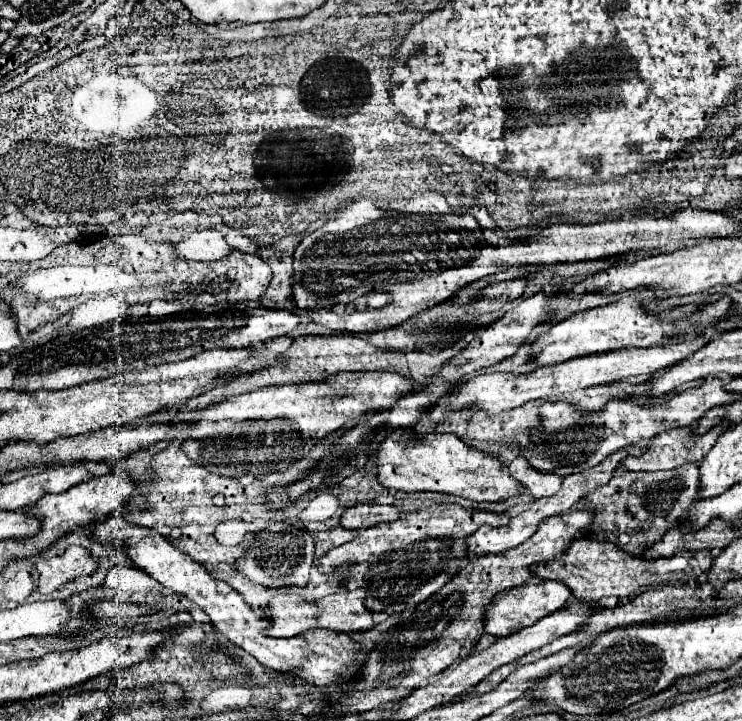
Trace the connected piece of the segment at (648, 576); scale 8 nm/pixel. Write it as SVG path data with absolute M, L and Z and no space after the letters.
M574 539L562 557L546 561L546 563L536 563L530 567L530 571L544 579L544 581L562 581L572 595L578 601L600 601L602 597L618 597L618 599L632 599L640 595L644 589L664 585L666 581L690 581L706 573L712 565L712 557L708 551L698 551L696 555L676 555L670 559L654 559L646 561L628 553L622 553L616 545L610 543L598 543L590 539Z

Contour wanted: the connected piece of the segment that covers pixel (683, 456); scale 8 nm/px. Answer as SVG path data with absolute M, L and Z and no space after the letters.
M718 425L718 429L710 429L706 437L690 437L690 427L662 431L648 441L640 457L628 457L632 459L630 471L664 471L684 463L698 463L724 429L726 425Z

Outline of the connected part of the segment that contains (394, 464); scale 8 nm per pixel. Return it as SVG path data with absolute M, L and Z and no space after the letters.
M396 429L378 449L378 471L378 481L386 489L398 489L404 493L438 491L478 503L498 503L522 493L522 483L510 475L508 467L502 465L498 457L466 445L452 433L418 435Z

